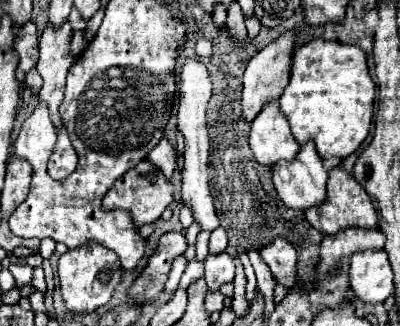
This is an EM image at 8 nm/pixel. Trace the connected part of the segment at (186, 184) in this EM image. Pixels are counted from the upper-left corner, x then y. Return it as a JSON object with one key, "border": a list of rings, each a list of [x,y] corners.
{"border":[[[186,60],[180,74],[180,96],[178,96],[178,128],[186,138],[184,144],[184,170],[182,170],[182,200],[194,212],[194,220],[200,222],[202,230],[216,230],[220,220],[216,216],[210,186],[208,186],[208,156],[210,156],[210,138],[206,130],[206,104],[212,96],[212,80],[208,68],[198,60]]]}

